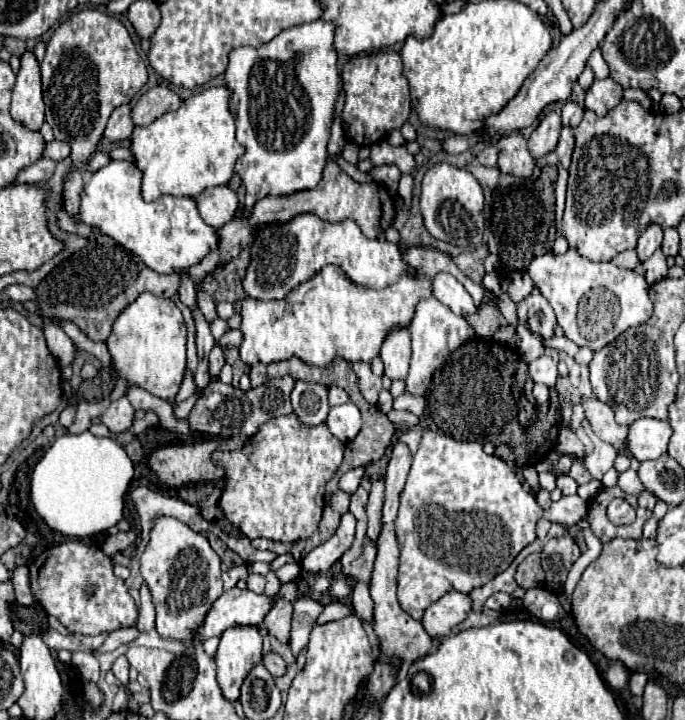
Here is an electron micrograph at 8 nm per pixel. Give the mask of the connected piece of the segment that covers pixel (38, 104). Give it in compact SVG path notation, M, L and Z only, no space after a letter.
M33 50L21 54L21 68L13 86L11 114L31 130L39 130L43 124L43 92L41 92L41 70Z

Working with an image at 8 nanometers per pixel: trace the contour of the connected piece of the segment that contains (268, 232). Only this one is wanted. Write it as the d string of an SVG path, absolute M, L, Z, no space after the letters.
M297 214L289 222L265 224L255 232L255 240L251 242L251 262L243 278L243 290L255 300L283 300L329 264L339 266L355 284L369 288L387 288L409 270L401 250L395 244L381 238L365 238L353 220L333 224L315 214Z

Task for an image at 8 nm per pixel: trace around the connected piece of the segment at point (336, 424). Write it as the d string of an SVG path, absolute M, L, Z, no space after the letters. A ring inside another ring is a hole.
M347 402L347 404L341 404L341 406L333 406L325 424L329 426L329 430L341 442L351 442L361 430L359 408L353 402Z

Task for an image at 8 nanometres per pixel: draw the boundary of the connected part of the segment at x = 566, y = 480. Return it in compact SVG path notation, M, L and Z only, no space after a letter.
M561 476L561 478L557 478L557 488L565 496L569 496L569 494L575 494L577 492L577 482L571 476Z

